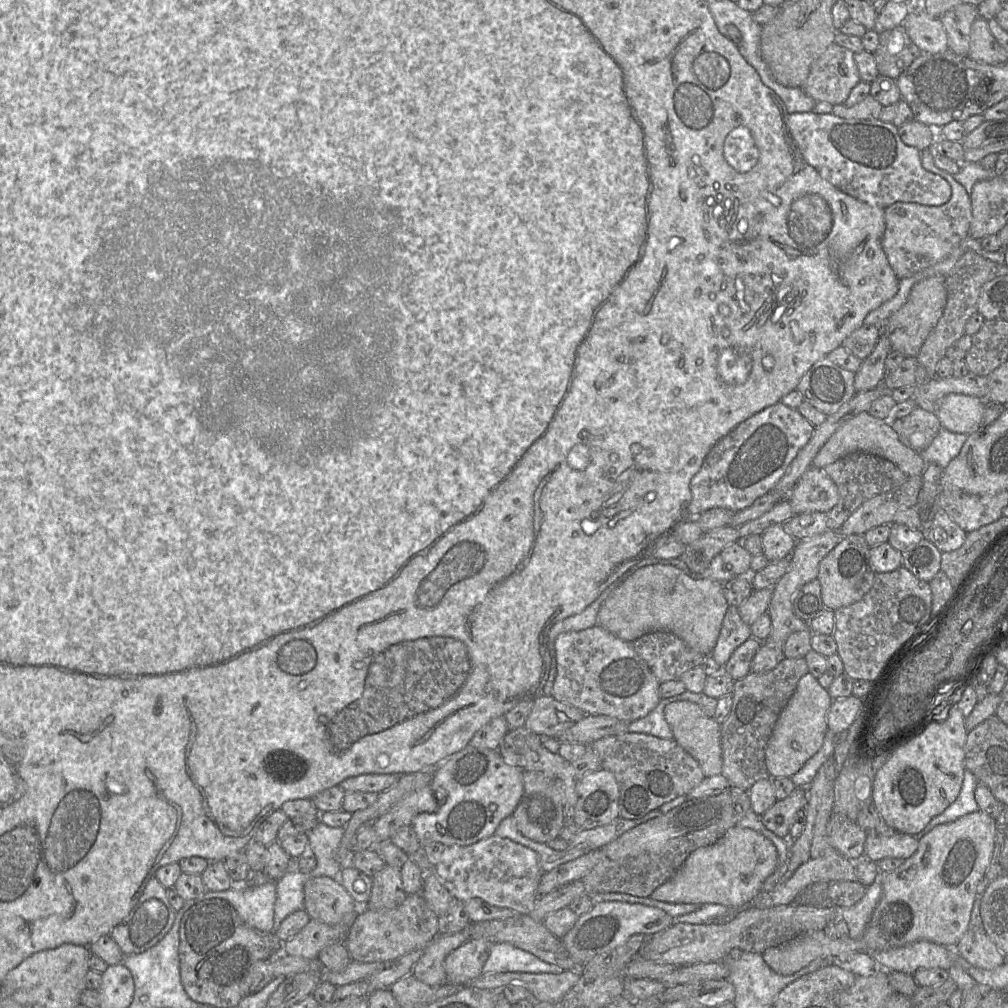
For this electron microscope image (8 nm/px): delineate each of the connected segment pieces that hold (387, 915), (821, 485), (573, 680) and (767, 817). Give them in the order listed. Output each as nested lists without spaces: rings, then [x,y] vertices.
[[[422,893],[409,894],[396,908],[365,909],[359,913],[348,930],[344,944],[353,961],[390,963],[413,950],[425,948],[439,935],[438,919],[439,916],[427,906]]]
[[[810,466],[789,493],[794,514],[828,512],[839,501],[835,483],[823,469]]]
[[[599,625],[558,635],[554,657],[557,674],[552,696],[586,715],[606,715],[633,722],[649,714],[660,701],[661,683],[632,644]]]
[[[795,788],[790,795],[766,810],[760,820],[763,825],[778,837],[787,837],[792,818],[806,806],[806,788]]]

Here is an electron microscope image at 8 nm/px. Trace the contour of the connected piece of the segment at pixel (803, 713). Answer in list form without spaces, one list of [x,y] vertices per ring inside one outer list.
[[[807,673],[781,711],[765,748],[765,764],[769,777],[790,778],[820,749],[827,728],[827,713],[833,699],[817,678]]]

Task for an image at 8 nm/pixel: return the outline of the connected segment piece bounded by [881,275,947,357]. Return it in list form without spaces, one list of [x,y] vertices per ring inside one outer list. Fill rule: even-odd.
[[[940,275],[927,277],[917,282],[912,287],[906,303],[881,326],[882,333],[889,339],[891,350],[899,351],[905,357],[916,357],[945,308],[947,299],[945,281],[946,277]]]

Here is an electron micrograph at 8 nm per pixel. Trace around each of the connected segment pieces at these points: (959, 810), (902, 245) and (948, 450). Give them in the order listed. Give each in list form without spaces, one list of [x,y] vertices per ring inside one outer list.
[[[965,769],[964,778],[956,800],[950,804],[941,814],[934,817],[926,827],[914,836],[918,841],[939,824],[953,822],[956,819],[978,811],[979,807],[974,797],[974,791],[978,780],[969,770]]]
[[[933,146],[921,151],[924,169],[944,178],[951,186],[951,197],[942,205],[928,206],[914,202],[895,202],[884,208],[885,231],[882,247],[897,278],[903,279],[945,259],[969,236],[972,220],[971,198],[954,176],[938,168],[933,161]]]
[[[941,427],[938,434],[928,447],[920,452],[920,455],[926,463],[935,463],[943,469],[959,454],[967,437],[967,434],[951,432]]]

